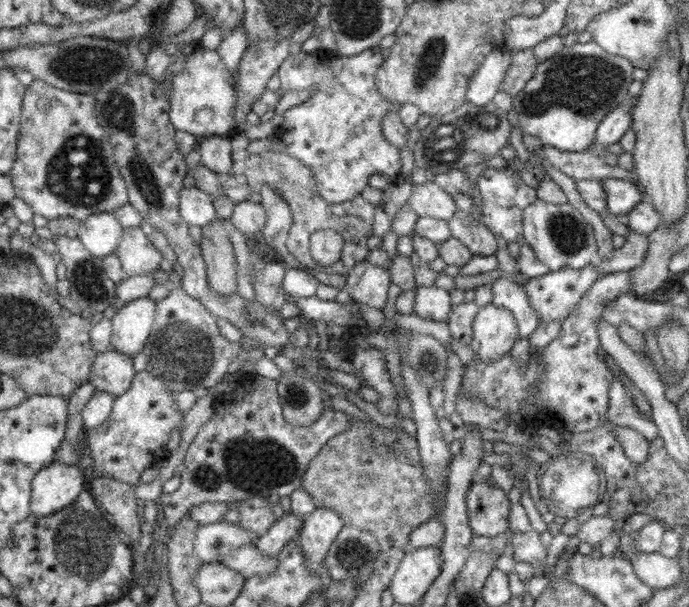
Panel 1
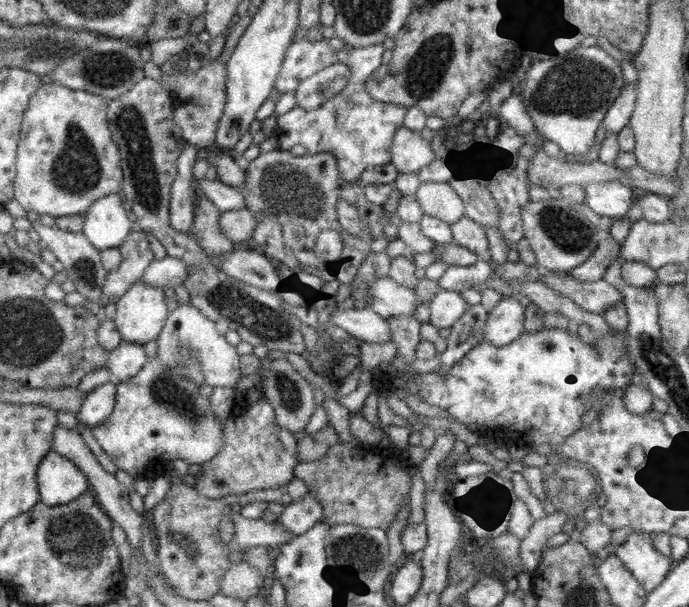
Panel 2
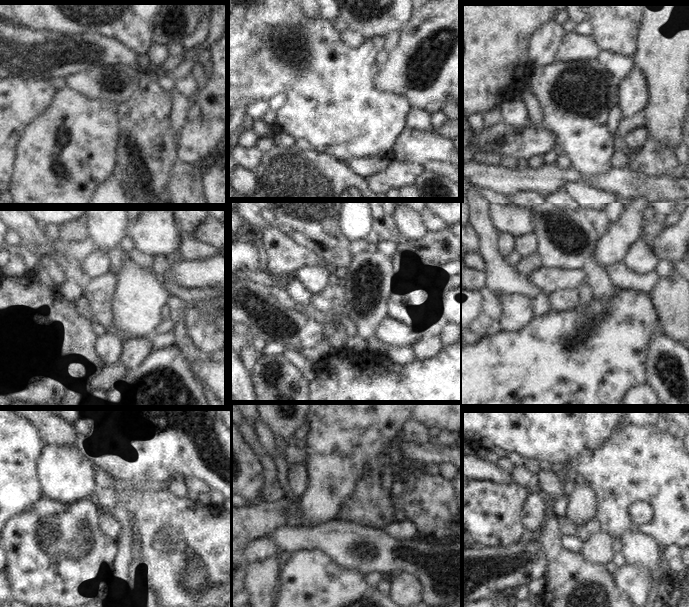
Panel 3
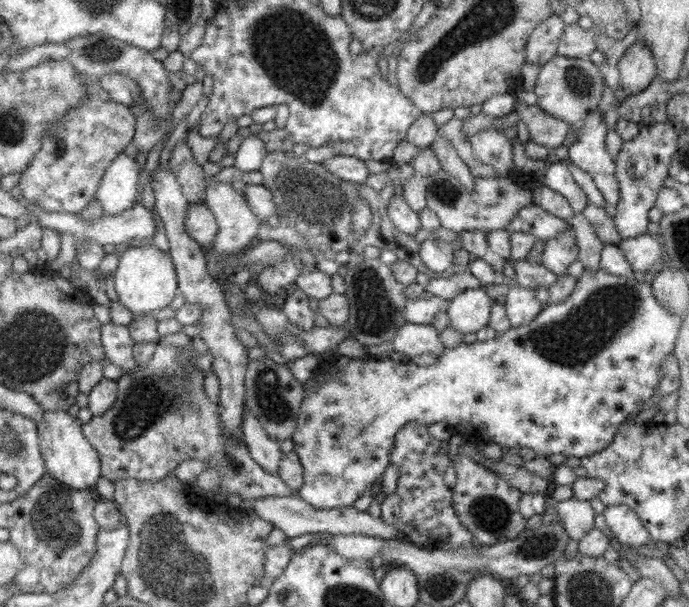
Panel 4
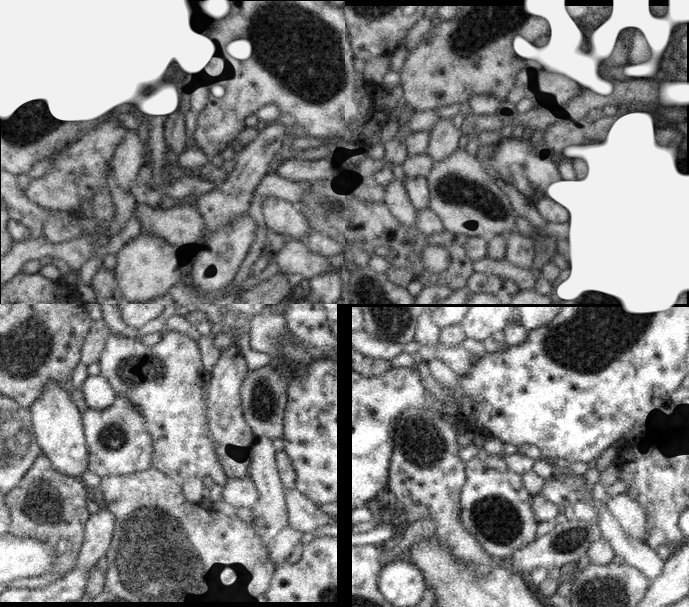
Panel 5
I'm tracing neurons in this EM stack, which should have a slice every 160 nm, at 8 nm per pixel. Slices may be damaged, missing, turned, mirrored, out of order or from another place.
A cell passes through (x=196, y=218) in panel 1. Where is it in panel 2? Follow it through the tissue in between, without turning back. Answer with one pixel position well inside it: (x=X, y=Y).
(x=181, y=204)

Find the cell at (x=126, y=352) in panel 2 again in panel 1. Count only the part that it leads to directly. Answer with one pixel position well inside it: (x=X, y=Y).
(x=113, y=372)

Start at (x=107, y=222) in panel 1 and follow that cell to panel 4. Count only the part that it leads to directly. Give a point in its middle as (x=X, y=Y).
(x=117, y=192)

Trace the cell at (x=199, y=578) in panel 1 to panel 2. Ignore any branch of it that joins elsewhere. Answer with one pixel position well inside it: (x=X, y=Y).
(x=240, y=583)

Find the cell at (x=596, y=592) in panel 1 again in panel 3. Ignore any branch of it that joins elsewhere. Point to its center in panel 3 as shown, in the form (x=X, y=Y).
(x=632, y=581)

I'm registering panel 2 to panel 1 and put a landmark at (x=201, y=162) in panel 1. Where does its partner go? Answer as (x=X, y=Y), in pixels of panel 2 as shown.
(x=201, y=162)

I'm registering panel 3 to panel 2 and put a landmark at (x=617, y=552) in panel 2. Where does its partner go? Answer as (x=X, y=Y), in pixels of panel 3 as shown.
(x=622, y=560)

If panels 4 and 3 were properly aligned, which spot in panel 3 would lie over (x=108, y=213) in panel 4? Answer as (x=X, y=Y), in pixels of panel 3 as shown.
(x=102, y=221)

